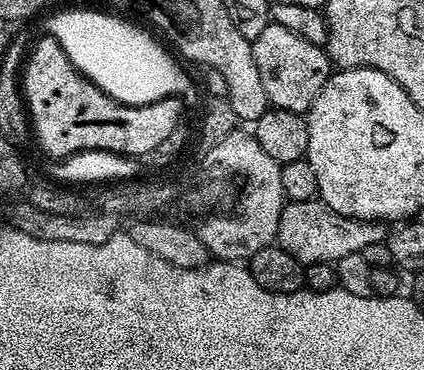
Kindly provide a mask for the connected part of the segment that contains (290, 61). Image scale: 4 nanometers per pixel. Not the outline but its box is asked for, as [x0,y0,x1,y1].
[252,22,332,113]

